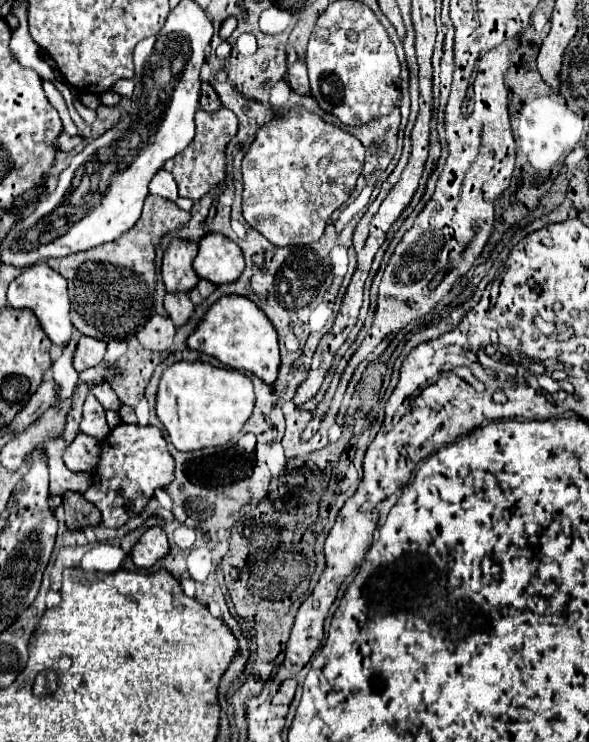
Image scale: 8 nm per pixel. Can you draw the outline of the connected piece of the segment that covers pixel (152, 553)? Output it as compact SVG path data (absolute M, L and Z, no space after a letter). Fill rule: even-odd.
M157 526L155 528L149 528L139 538L139 542L135 544L135 548L131 552L131 560L141 570L153 568L165 556L169 556L169 542L167 542L165 532L161 528L157 528Z

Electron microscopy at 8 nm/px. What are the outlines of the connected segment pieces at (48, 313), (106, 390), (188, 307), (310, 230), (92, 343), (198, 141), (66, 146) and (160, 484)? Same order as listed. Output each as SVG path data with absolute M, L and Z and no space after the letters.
M39 262L35 264L33 268L27 268L21 276L17 276L9 290L7 290L7 302L11 308L15 310L31 310L41 328L45 330L45 334L49 336L49 340L53 344L67 344L71 340L71 332L73 332L73 324L71 324L71 318L69 318L69 310L71 310L71 304L69 304L69 296L67 296L67 280L53 272L45 262Z
M101 384L101 386L93 388L91 392L93 392L95 398L103 404L103 408L113 410L113 412L119 412L119 408L121 408L121 400L117 398L117 394L111 390L109 384Z
M179 292L179 294L167 294L165 296L165 310L167 310L169 318L173 320L175 328L179 328L179 326L183 326L183 324L189 322L189 318L193 316L195 306L191 304L191 300L189 300L187 294Z
M299 106L299 108L293 108L293 110L291 110L287 116L283 116L283 118L275 118L269 126L263 126L261 130L257 130L257 136L255 136L255 140L253 140L251 148L249 148L249 152L247 152L245 158L243 158L243 182L245 182L245 190L243 190L243 218L245 218L245 222L247 222L249 226L253 226L257 232L261 232L271 244L281 246L281 248L283 248L283 246L303 246L303 244L317 242L317 240L321 238L321 234L323 234L323 230L325 230L325 226L327 226L331 214L333 214L339 206L343 206L343 204L349 200L349 196L353 194L355 182L357 182L357 178L359 178L359 174L361 174L361 170L363 170L363 156L365 156L365 150L363 150L361 142L359 142L353 134L345 132L345 130L339 128L339 126L333 126L333 124L323 122L319 116L307 112L307 110L301 108L301 106Z
M81 336L79 344L77 344L77 350L75 350L75 356L73 356L73 368L77 372L83 372L87 368L97 366L105 356L105 348L107 348L105 342Z
M221 108L217 112L207 112L207 110L197 110L197 134L193 138L193 142L183 150L179 152L179 156L171 158L165 162L165 170L169 170L179 186L179 196L185 196L185 198L191 198L195 202L199 202L209 190L213 190L215 186L219 186L225 176L227 176L227 156L225 156L225 150L227 150L227 144L229 140L233 140L233 136L237 134L239 130L239 122L237 122L237 116L227 110L227 108Z
M61 132L57 138L59 138L59 140L57 140L57 150L59 150L59 152L71 152L71 150L75 150L75 146L81 144L81 138L79 138L79 136L69 138L64 132Z
M119 424L101 442L101 464L93 472L85 500L101 510L107 528L121 528L129 518L139 516L157 488L167 488L175 478L175 462L167 450L167 442L155 426Z

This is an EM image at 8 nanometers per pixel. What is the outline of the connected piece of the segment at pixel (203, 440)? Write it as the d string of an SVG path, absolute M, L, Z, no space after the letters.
M177 362L165 368L157 392L157 418L179 452L227 444L249 420L255 406L251 380L239 370L217 368L205 362Z

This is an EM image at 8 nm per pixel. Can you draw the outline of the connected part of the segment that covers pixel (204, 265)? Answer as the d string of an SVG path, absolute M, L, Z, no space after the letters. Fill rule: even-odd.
M211 232L209 236L201 238L193 268L199 278L221 286L239 280L245 270L245 262L239 246L233 240Z

